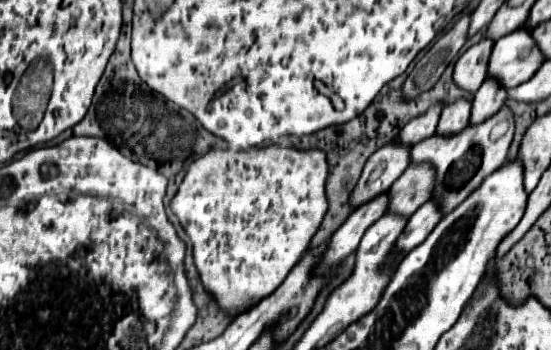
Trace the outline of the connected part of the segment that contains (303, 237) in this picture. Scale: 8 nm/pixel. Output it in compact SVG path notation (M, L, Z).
M268 145L248 151L212 149L196 159L170 201L192 241L200 281L226 317L238 317L268 297L300 261L326 211L326 153Z

